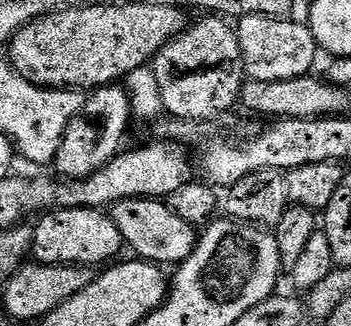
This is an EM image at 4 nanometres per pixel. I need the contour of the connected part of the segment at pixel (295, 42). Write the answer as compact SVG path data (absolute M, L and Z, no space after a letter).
M243 16L237 21L236 31L242 51L242 67L252 80L280 82L300 78L311 71L314 59L320 56L309 27L305 23L297 24L294 18L273 20L270 16Z

